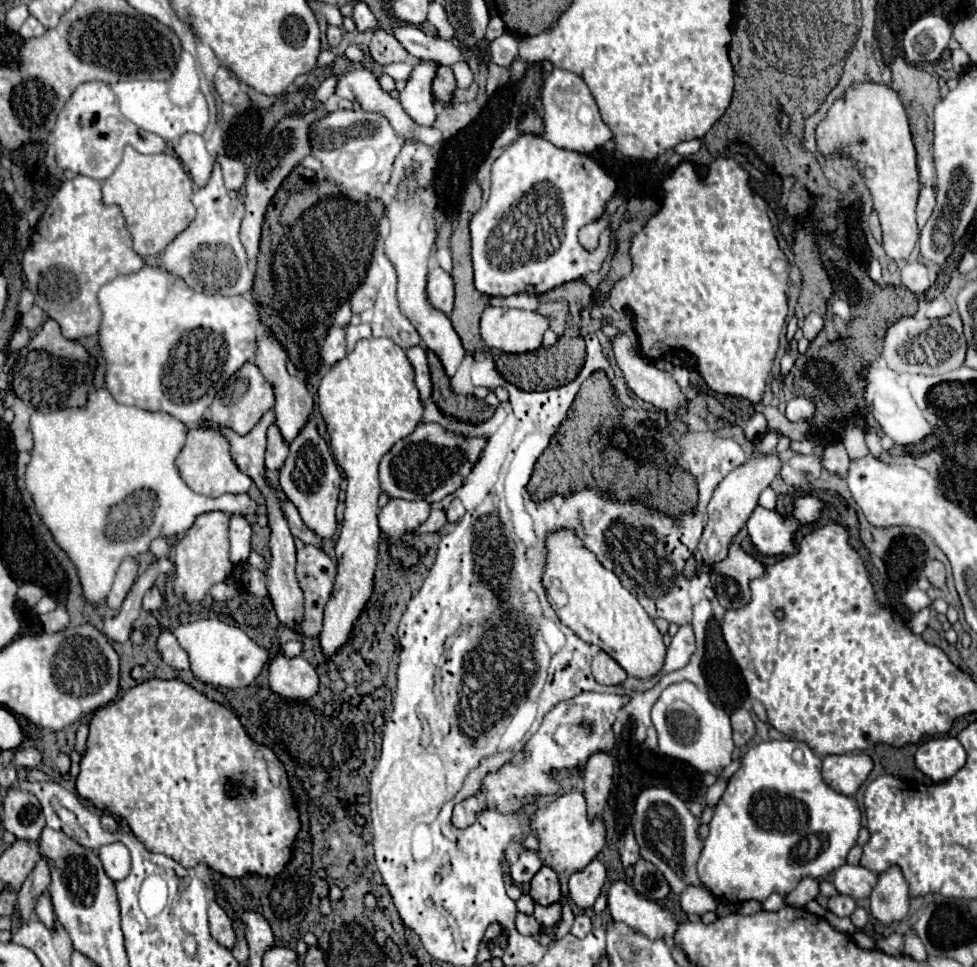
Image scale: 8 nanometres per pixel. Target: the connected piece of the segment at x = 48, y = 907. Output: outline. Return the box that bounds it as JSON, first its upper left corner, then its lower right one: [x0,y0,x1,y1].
[36,892,54,930]

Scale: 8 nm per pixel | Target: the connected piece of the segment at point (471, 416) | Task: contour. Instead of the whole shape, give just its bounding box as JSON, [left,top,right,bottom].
[428,350,494,424]

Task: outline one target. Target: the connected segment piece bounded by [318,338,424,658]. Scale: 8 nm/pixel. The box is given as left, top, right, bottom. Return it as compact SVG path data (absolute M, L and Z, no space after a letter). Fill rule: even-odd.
M366 338L358 340L356 348L336 362L330 372L322 378L318 388L318 408L326 420L326 430L330 434L330 444L334 458L338 466L344 470L348 488L346 488L346 512L342 522L342 532L336 542L336 558L338 558L338 574L334 582L334 590L330 594L330 600L324 608L324 624L318 634L322 654L326 658L332 658L352 636L354 624L358 616L362 614L364 606L368 604L374 588L374 570L376 570L376 556L378 556L378 496L380 496L380 484L378 484L378 462L380 458L402 438L406 438L414 428L420 424L424 414L424 402L420 398L420 392L414 382L414 368L410 360L406 358L404 350L390 338Z

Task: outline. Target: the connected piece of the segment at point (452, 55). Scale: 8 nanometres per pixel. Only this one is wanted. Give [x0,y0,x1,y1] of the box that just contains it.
[390,20,464,64]

